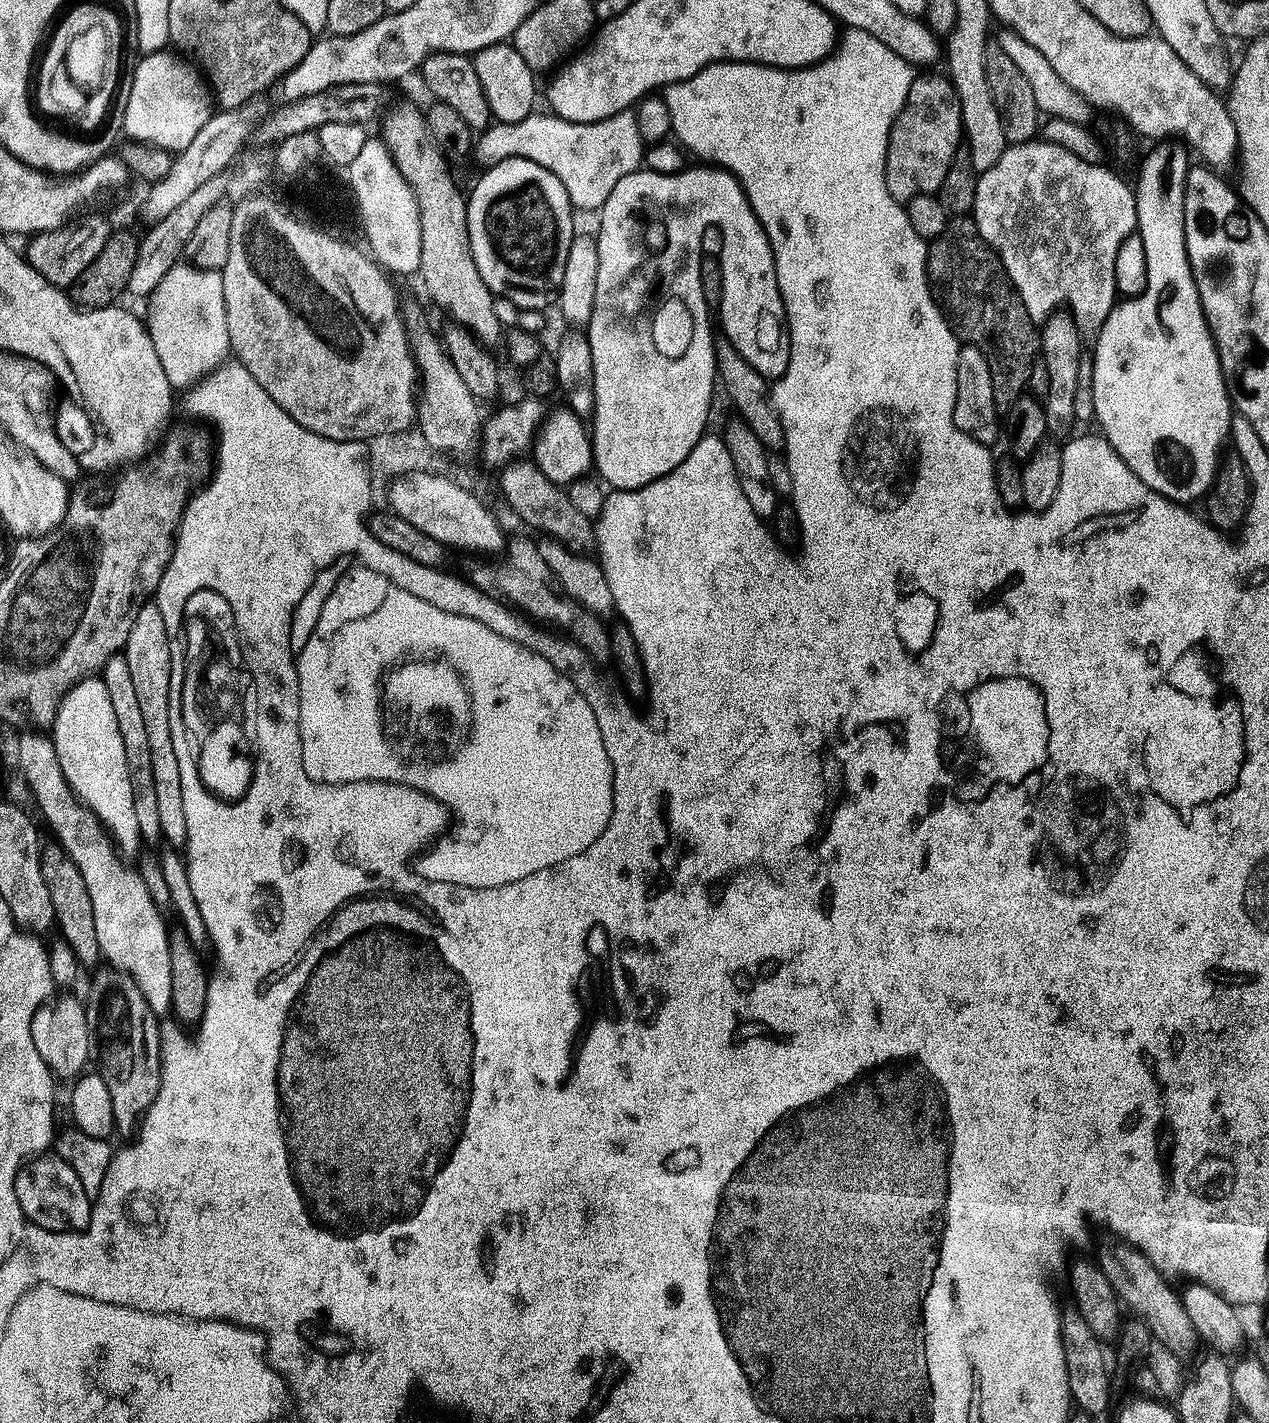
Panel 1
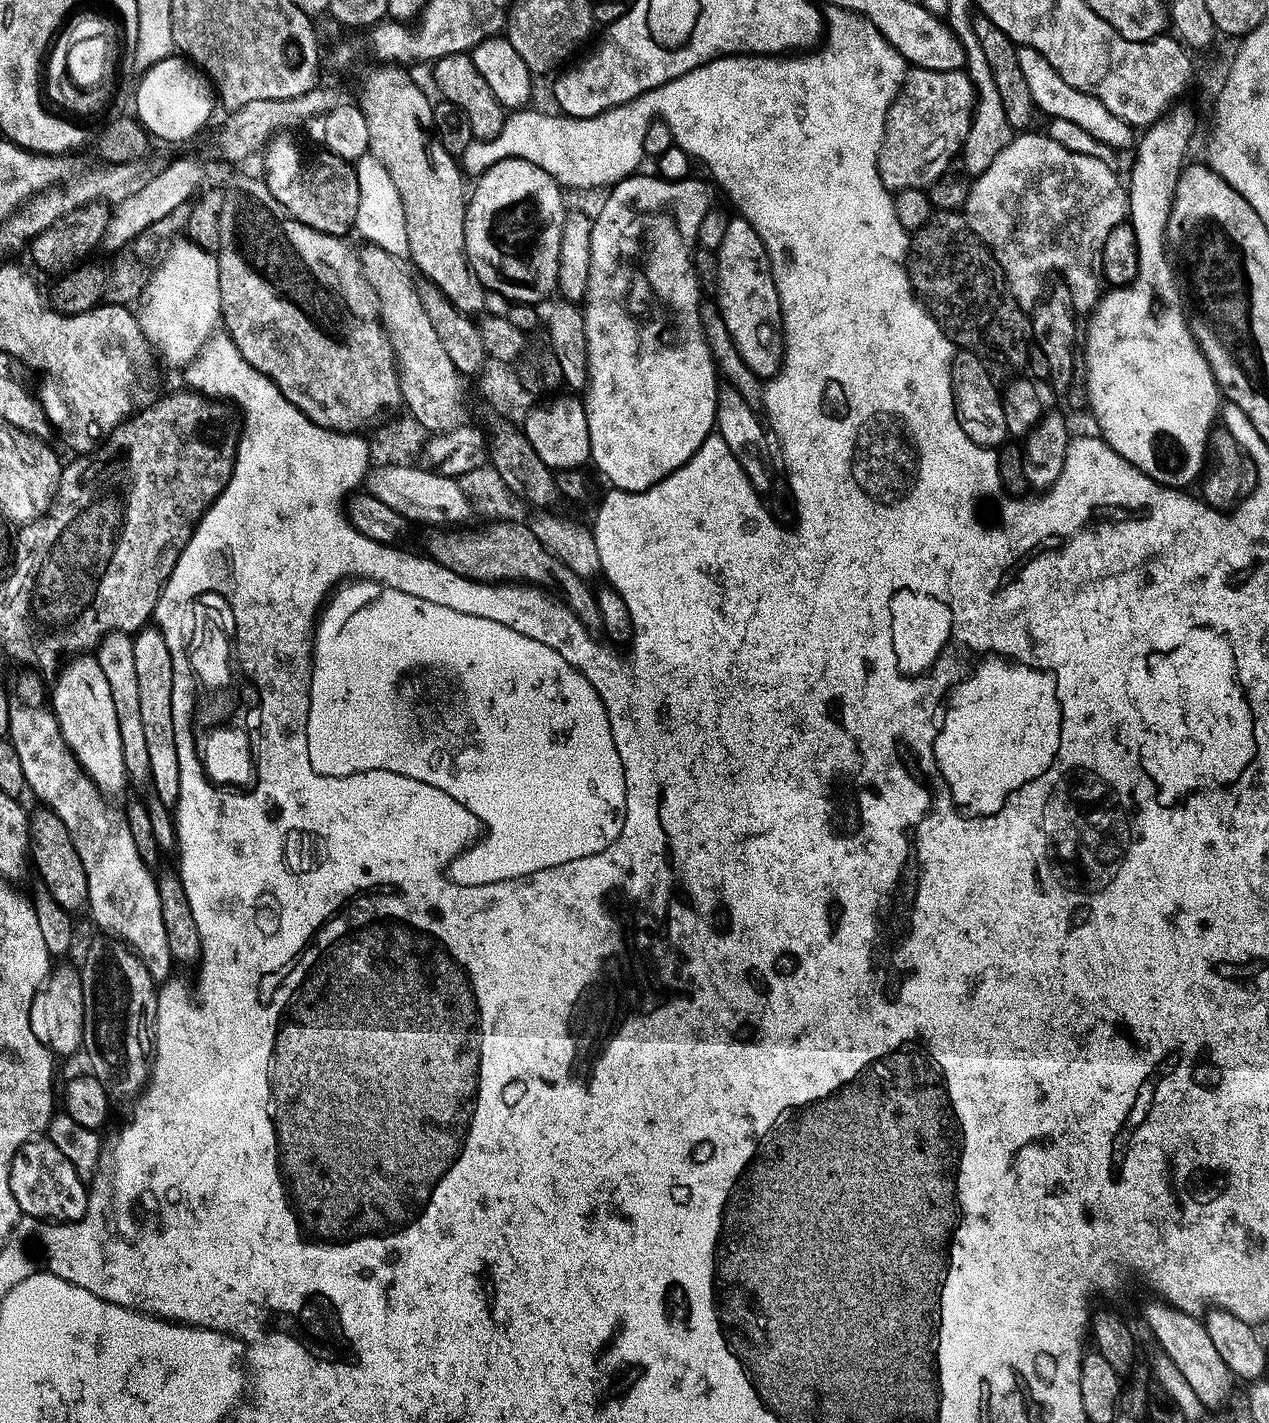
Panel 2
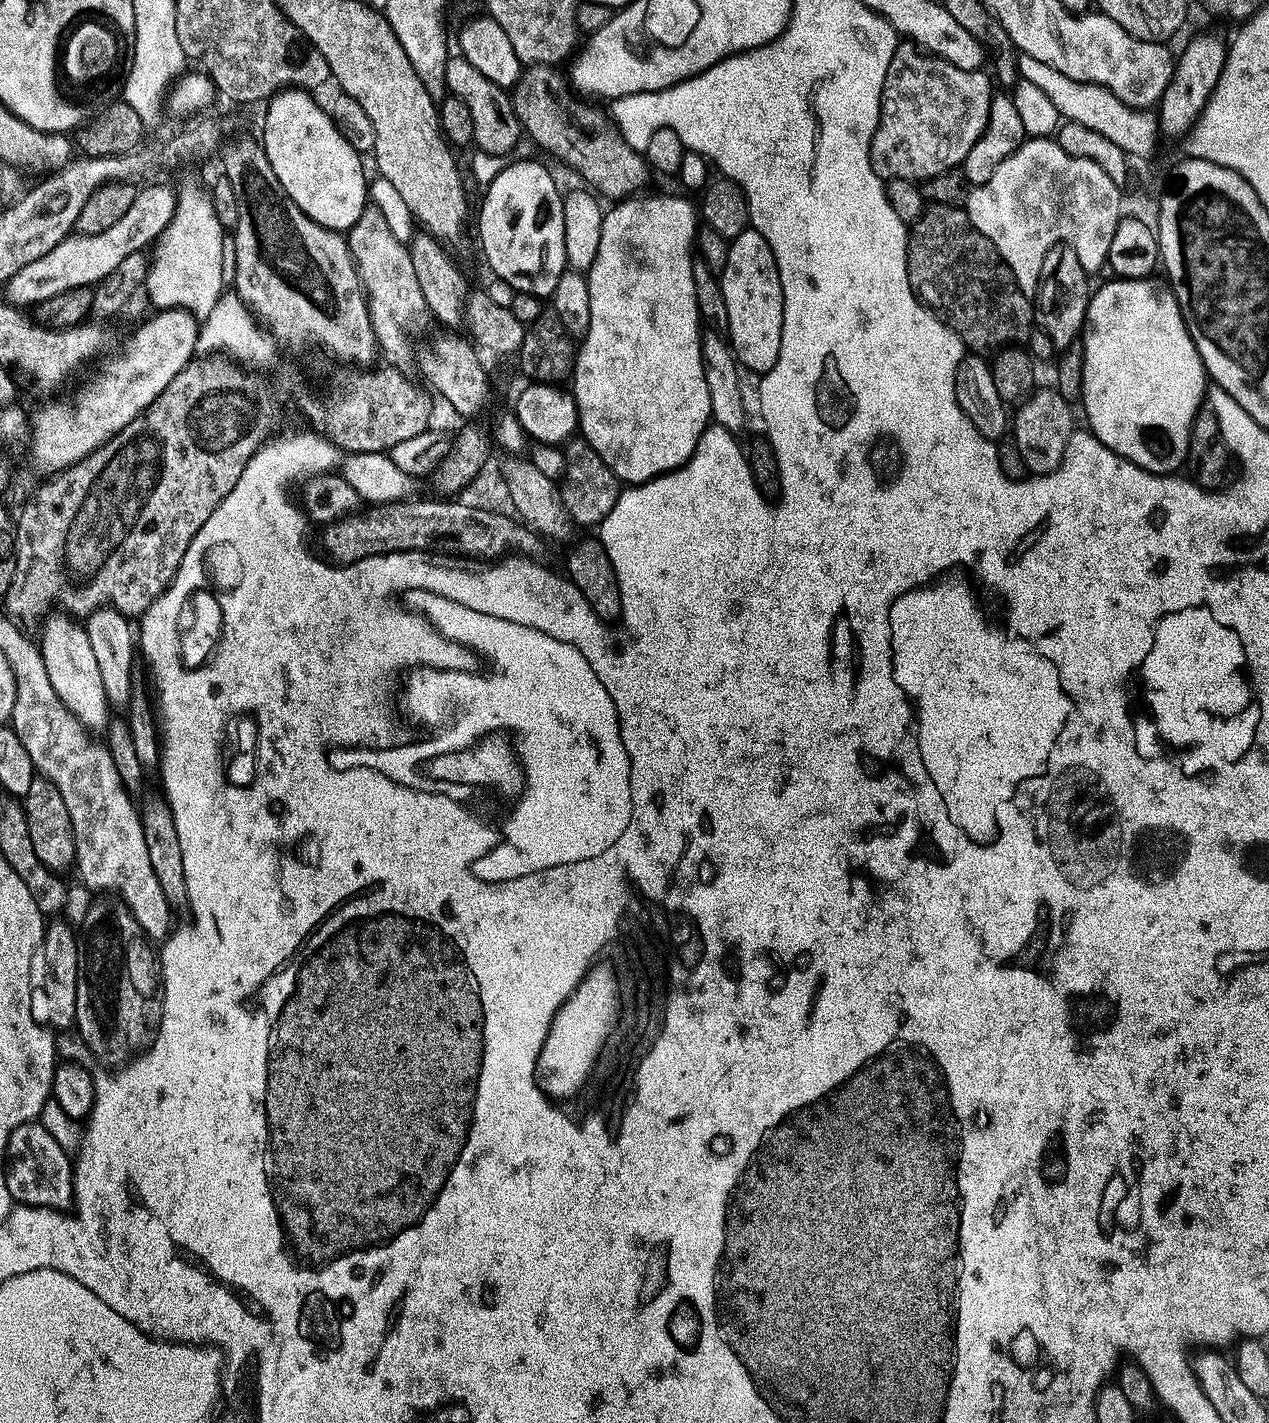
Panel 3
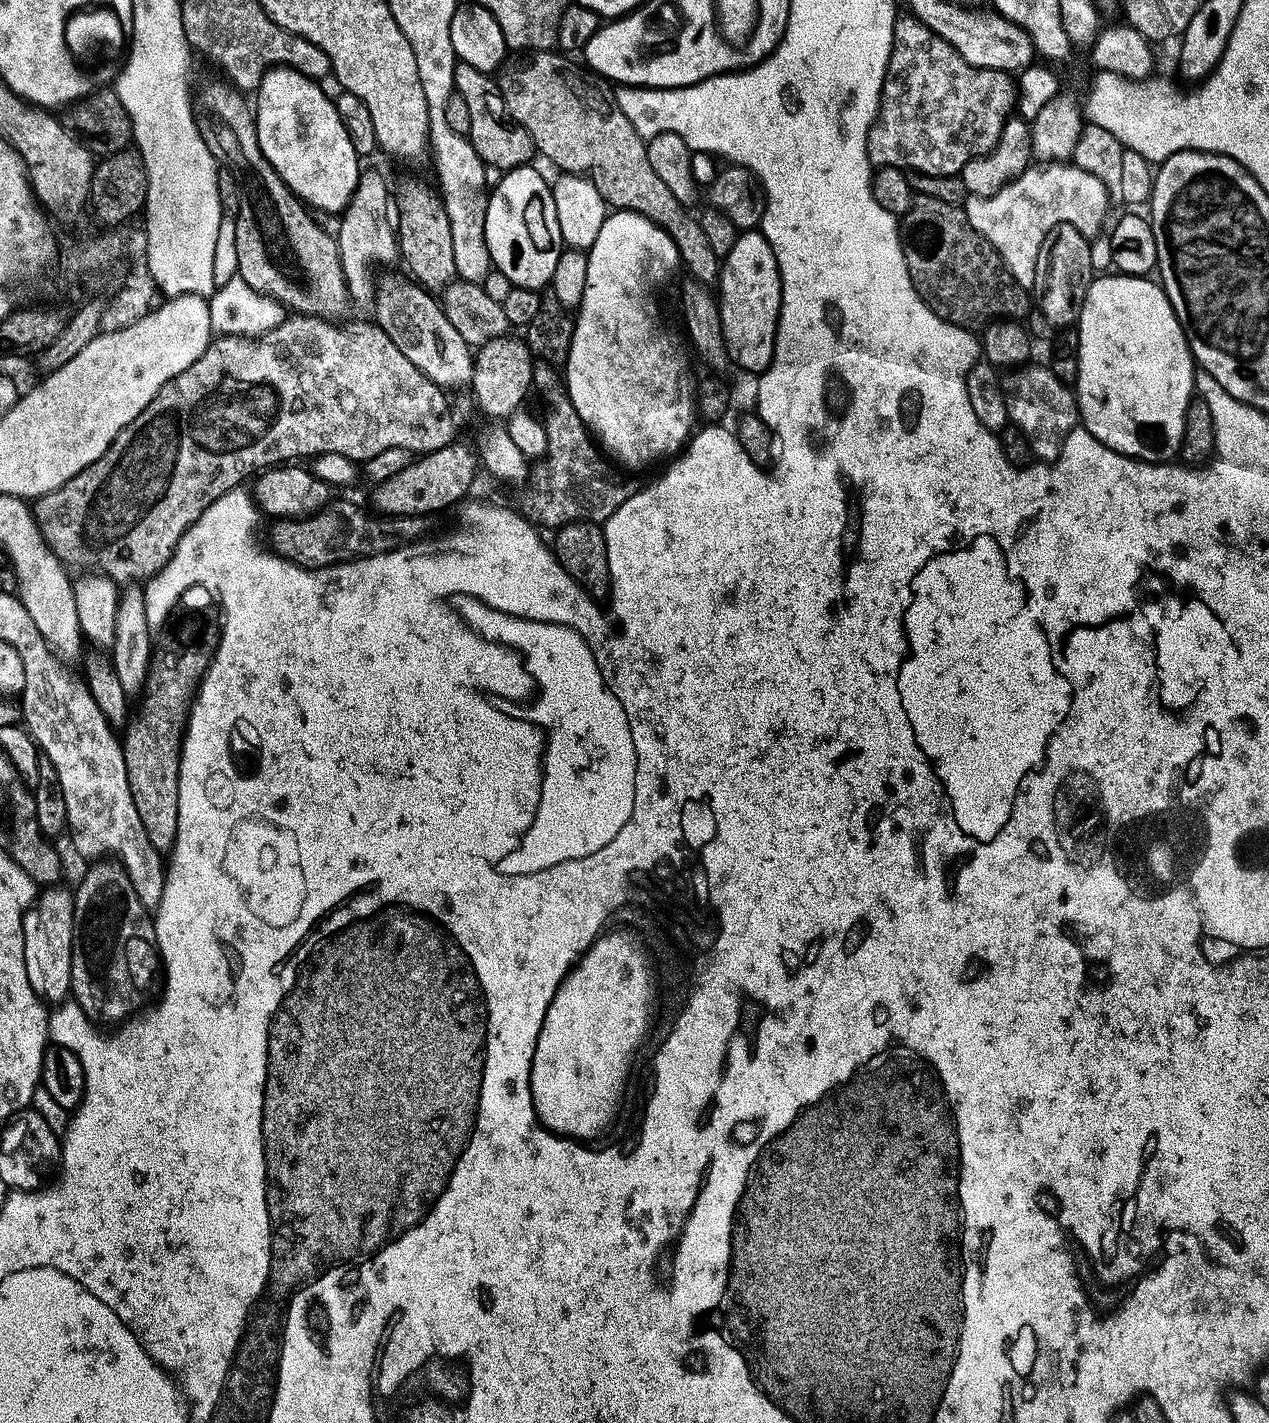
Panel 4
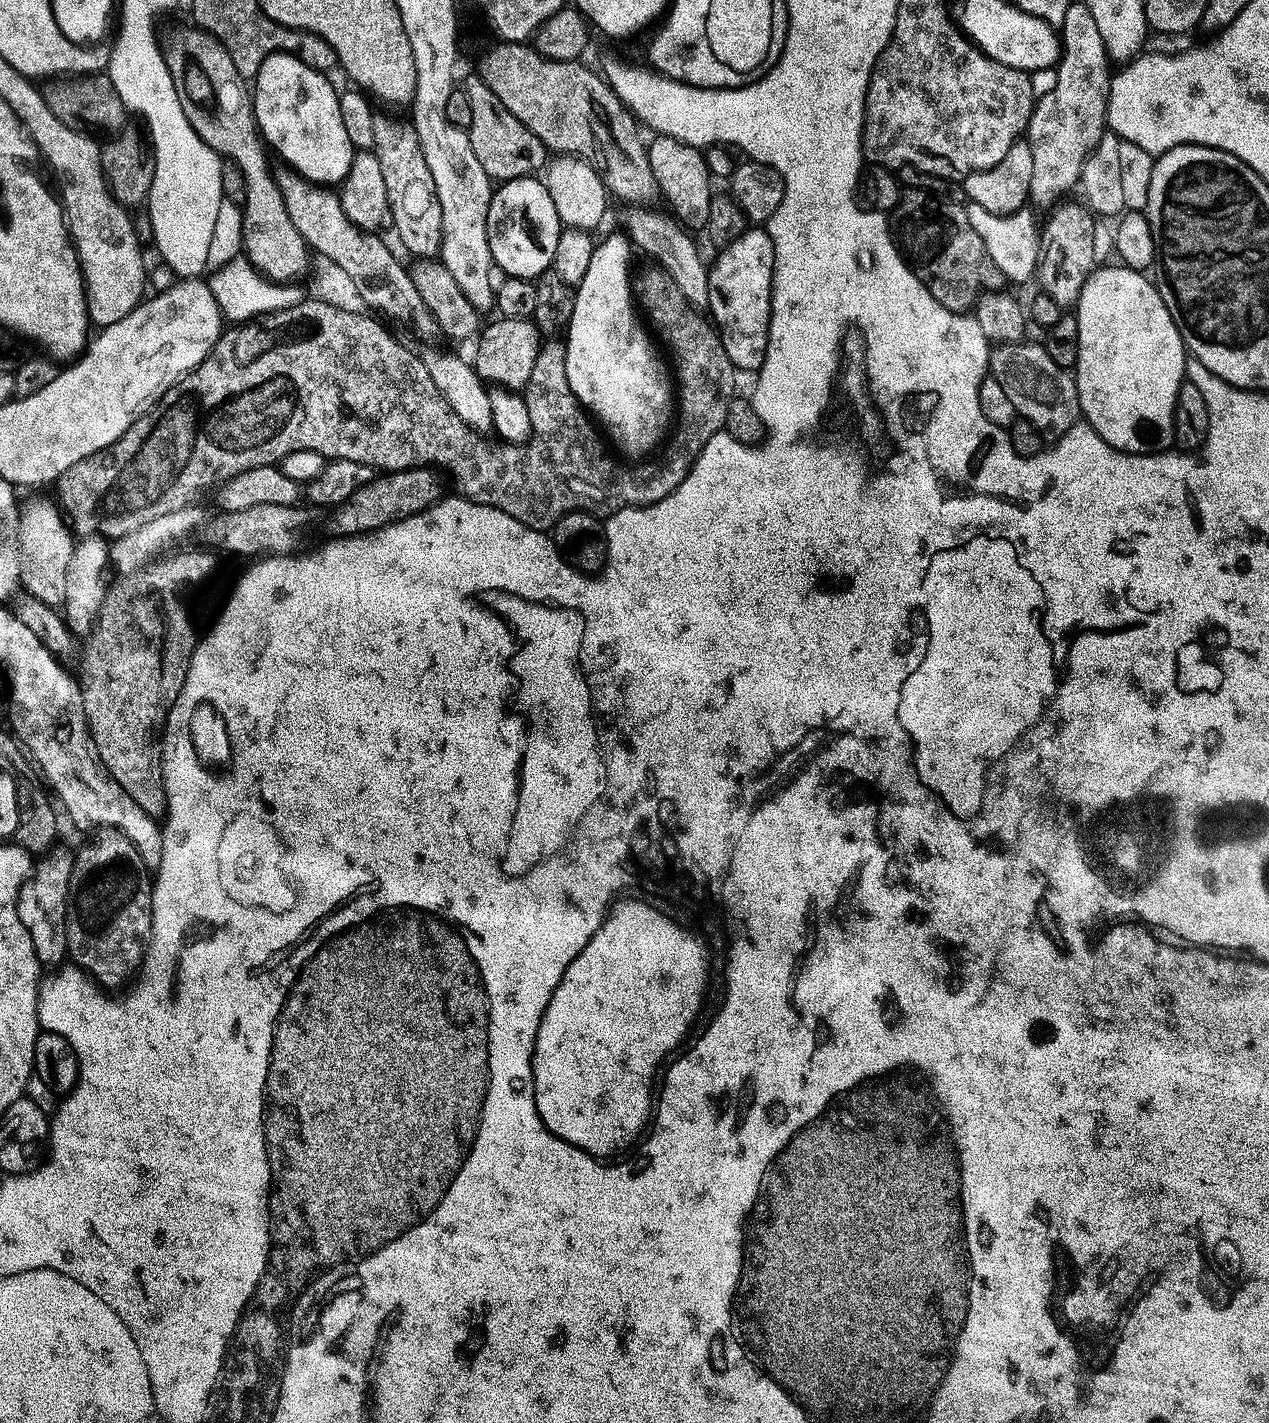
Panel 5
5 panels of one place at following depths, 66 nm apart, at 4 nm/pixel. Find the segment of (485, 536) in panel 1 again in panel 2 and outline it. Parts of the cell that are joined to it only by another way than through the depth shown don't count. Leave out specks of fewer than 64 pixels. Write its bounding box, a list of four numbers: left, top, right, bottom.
[364,466,473,526]

